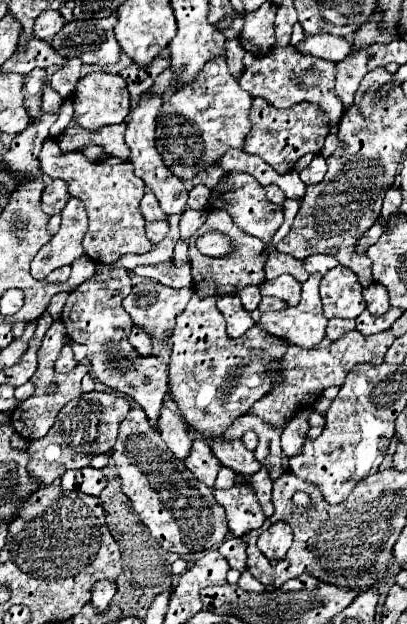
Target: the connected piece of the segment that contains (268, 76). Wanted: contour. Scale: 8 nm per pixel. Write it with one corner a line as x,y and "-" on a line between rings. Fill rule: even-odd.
295,46
277,48
267,56
257,56
255,62
245,68
243,76
239,78
240,87
247,91
252,97
261,97
273,104
275,108
287,108
299,102
313,102
327,112
331,130
337,128
343,102
335,96
335,64
325,60
315,60
311,56
303,56
295,50

